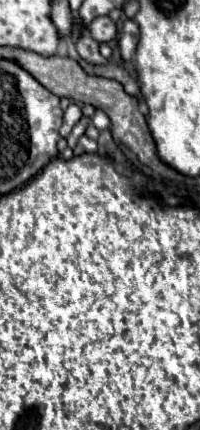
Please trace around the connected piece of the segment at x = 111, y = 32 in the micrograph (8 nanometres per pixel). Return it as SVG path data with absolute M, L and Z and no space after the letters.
M96 17L92 23L90 23L90 35L94 41L98 43L108 43L116 37L118 29L116 29L116 23L110 19L110 17Z

